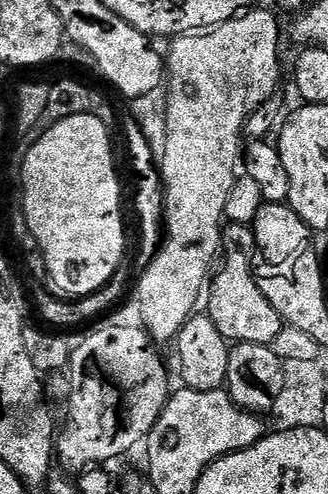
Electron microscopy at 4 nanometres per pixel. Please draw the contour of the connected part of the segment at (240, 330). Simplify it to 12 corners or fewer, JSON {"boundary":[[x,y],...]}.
{"boundary":[[223,225],[205,312],[228,343],[285,324],[252,273],[251,225]]}

